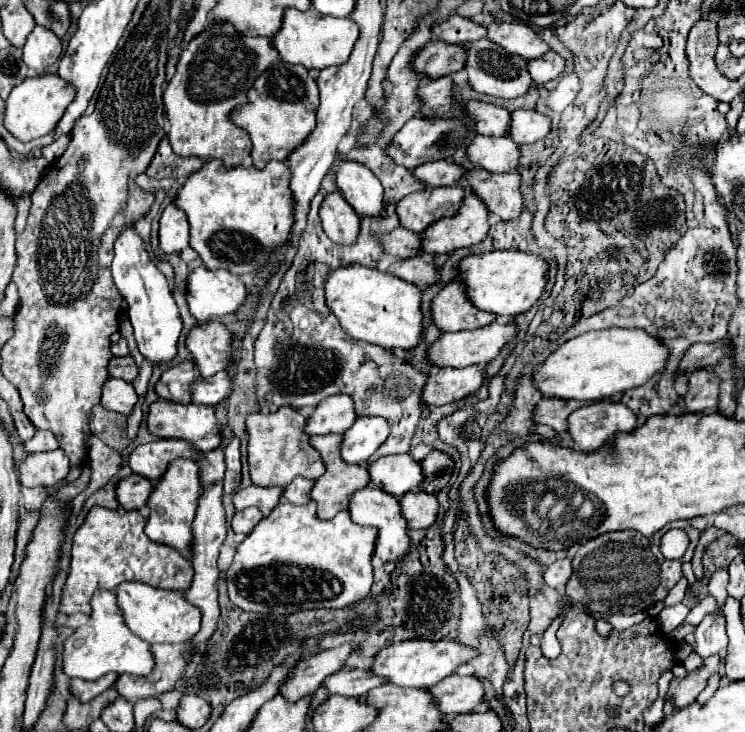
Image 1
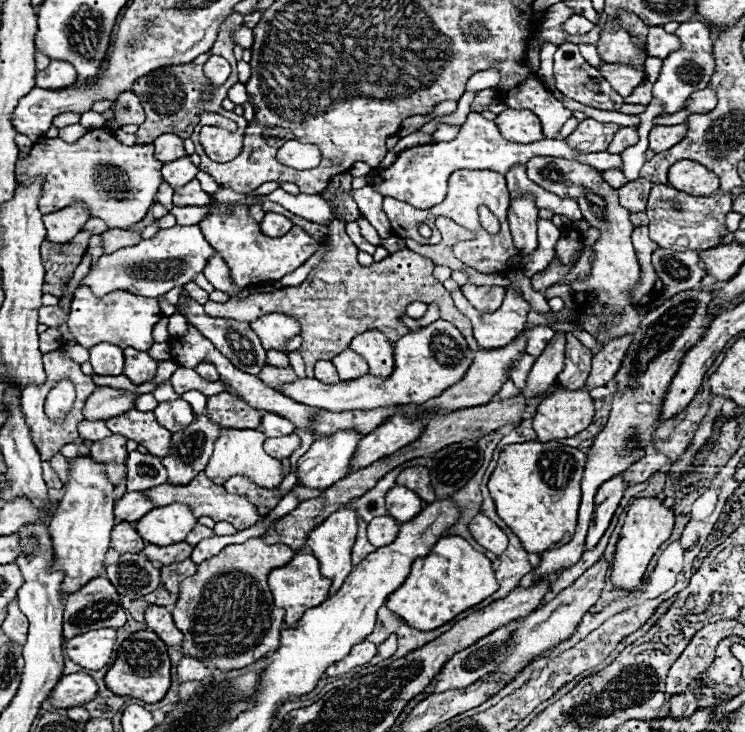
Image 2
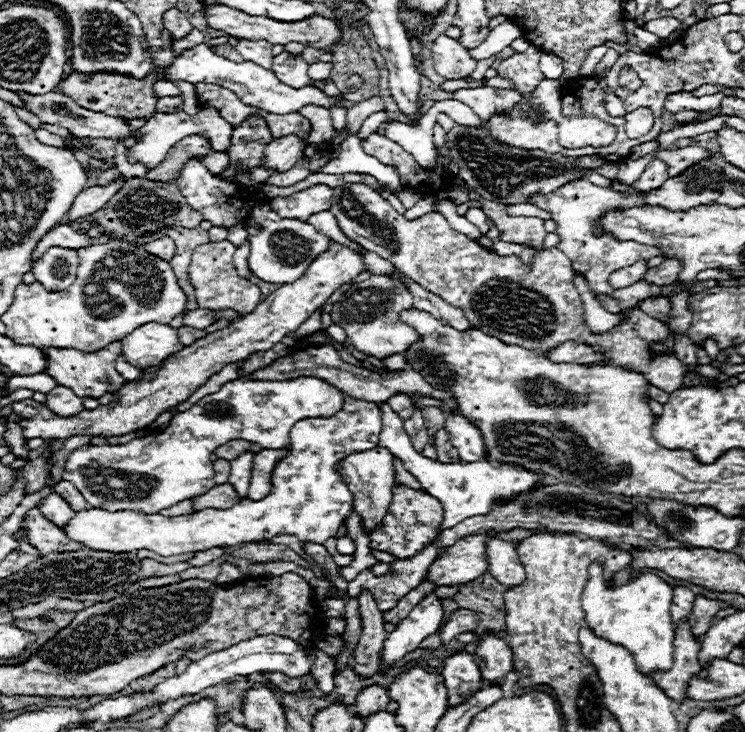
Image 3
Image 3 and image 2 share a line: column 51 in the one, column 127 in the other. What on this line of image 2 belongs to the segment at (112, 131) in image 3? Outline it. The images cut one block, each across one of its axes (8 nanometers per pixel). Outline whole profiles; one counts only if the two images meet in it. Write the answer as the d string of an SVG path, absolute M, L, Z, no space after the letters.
M124 92L118 96L114 106L114 120L106 121L106 126L116 131L116 128L124 124L142 124L144 122L144 110L134 92Z

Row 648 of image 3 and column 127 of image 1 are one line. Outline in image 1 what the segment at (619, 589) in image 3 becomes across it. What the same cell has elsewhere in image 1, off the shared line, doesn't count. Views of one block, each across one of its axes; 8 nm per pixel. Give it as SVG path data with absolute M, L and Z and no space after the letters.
M98 590L92 596L92 614L90 620L80 626L62 648L62 670L68 678L82 678L82 680L96 680L108 672L114 674L136 674L146 676L154 668L154 658L150 652L150 644L134 636L116 606L114 592Z

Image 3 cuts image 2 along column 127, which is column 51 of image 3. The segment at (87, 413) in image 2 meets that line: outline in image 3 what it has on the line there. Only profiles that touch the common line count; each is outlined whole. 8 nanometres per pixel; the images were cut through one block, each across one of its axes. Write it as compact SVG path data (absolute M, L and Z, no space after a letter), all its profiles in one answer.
M56 386L52 392L48 392L44 406L50 406L54 414L78 414L78 410L84 410L82 398L66 386Z

